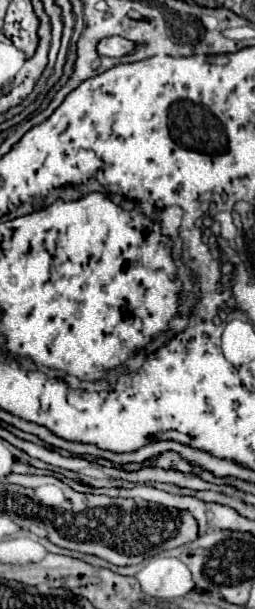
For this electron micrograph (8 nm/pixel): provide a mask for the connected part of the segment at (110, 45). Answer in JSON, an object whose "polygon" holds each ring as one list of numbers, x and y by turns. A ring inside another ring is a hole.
{"polygon":[[110,36,110,38,102,38,98,44,96,44,96,52,100,56,124,56,128,54,130,50,134,50,134,44,122,36]]}

